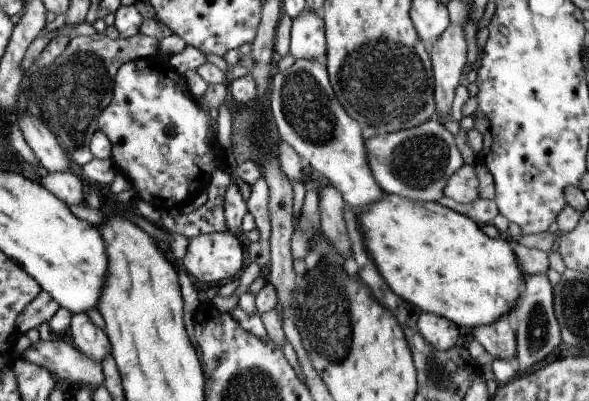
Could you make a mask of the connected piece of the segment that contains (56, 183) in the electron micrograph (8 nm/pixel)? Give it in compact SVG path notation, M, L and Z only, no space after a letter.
M71 171L48 172L37 181L65 204L84 204L86 185Z

